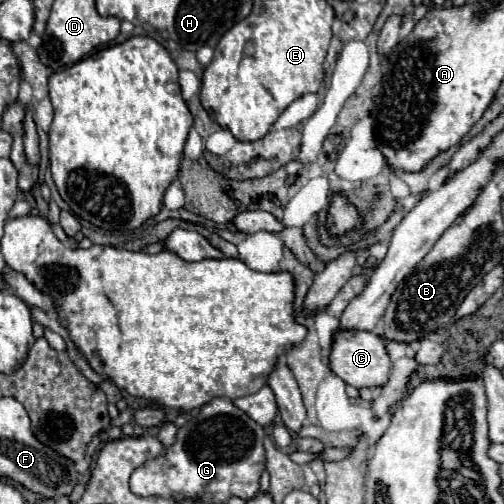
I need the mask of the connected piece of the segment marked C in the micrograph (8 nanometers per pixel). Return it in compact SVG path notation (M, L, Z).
M336 330L330 344L328 364L336 376L340 376L346 384L354 388L384 386L388 382L388 374L392 366L382 340L376 334L364 330Z

